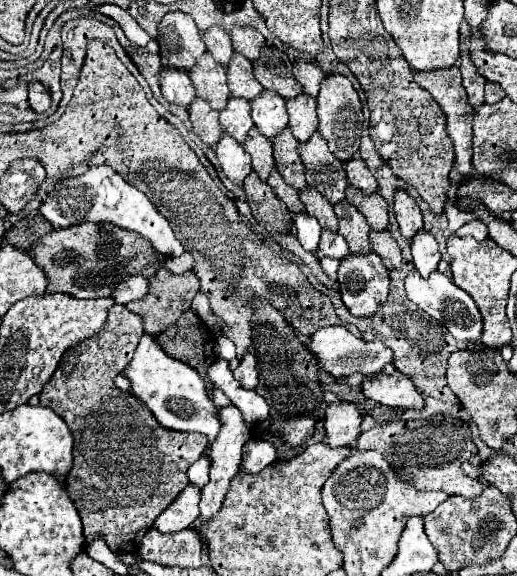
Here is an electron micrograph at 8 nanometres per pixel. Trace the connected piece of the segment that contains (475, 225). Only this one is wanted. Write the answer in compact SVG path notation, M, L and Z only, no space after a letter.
M474 219L466 225L462 225L458 231L456 231L458 237L464 237L464 235L472 235L476 241L484 241L488 237L488 227L480 221L480 219Z

